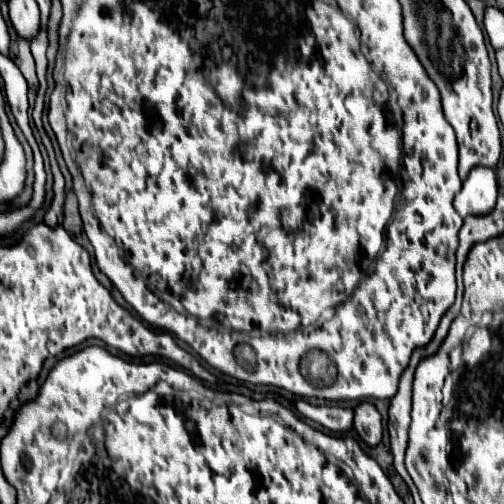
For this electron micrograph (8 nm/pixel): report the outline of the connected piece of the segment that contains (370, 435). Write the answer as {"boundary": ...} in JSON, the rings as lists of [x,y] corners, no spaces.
{"boundary":[[[371,403],[357,405],[357,409],[355,409],[355,431],[371,447],[375,447],[381,441],[383,419],[381,419],[379,411],[375,409],[375,405],[371,405]]]}

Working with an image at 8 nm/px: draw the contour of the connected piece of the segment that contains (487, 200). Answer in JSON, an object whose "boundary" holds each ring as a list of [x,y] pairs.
{"boundary":[[[479,167],[473,169],[467,177],[467,181],[463,181],[461,191],[455,195],[453,207],[457,209],[457,213],[461,217],[481,217],[493,211],[495,203],[497,203],[497,175],[493,169],[487,167]]]}

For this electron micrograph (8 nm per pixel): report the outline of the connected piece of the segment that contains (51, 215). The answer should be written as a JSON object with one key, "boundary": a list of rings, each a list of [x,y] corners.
{"boundary":[[[57,165],[53,169],[53,175],[55,175],[55,183],[53,183],[55,199],[53,199],[53,205],[49,207],[49,211],[45,213],[47,227],[59,227],[59,225],[63,225],[63,219],[65,219],[65,179]]]}

